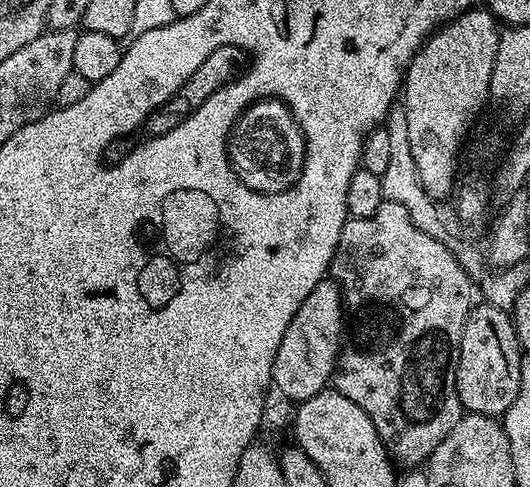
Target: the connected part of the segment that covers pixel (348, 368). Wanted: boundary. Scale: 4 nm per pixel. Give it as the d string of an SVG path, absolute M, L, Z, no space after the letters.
M383 200L378 206L378 210L374 210L374 214L370 214L370 218L349 218L344 223L342 234L338 238L338 246L334 250L330 276L331 279L339 283L342 289L346 313L346 335L343 337L340 352L336 356L336 371L332 373L331 383L337 392L346 394L346 398L350 398L350 402L354 402L358 406L362 406L362 410L366 410L370 422L374 422L374 430L378 430L378 434L388 450L388 455L397 465L423 465L438 446L438 442L442 442L442 438L446 438L446 434L450 434L450 430L454 430L454 426L459 422L462 415L458 390L456 389L456 359L462 342L464 323L468 313L474 307L474 299L472 300L474 283L467 276L466 270L459 264L457 253L452 253L450 248L447 243L418 230L418 227L414 226L414 222L411 221L410 213L406 210L405 205Z

